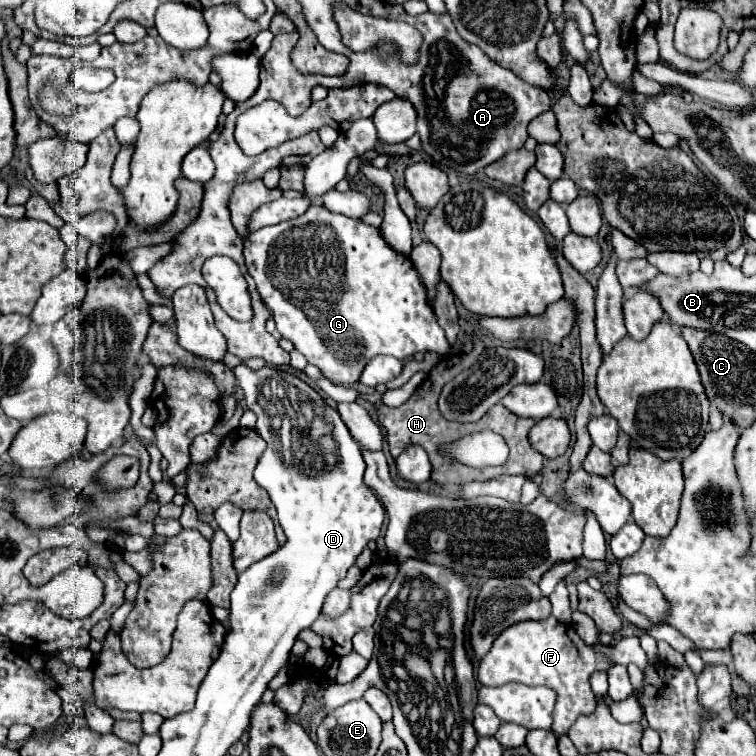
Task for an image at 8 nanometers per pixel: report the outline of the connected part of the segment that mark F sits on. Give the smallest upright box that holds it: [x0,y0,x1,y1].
[478,617,612,735]

